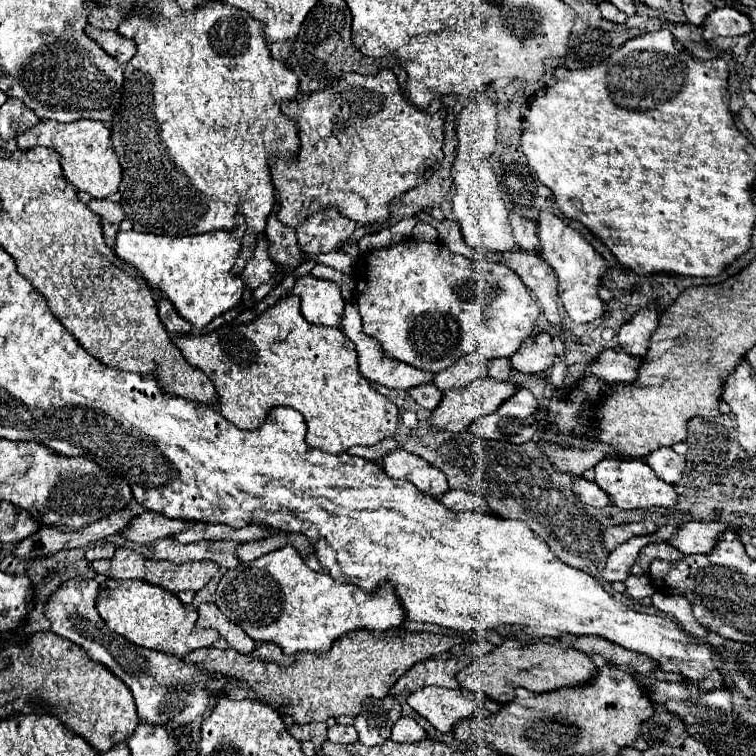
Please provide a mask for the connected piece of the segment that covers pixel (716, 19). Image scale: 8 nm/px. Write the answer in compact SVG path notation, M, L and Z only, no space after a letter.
M721 7L721 9L715 9L711 15L707 15L703 23L703 37L713 39L721 35L743 35L751 29L753 25L747 15L743 15L733 7Z

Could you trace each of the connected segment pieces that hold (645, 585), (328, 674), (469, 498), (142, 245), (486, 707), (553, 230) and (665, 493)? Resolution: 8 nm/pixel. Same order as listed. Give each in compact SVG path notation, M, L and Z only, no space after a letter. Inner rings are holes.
M629 575L629 577L625 579L625 587L627 587L627 593L629 593L631 597L635 597L635 599L653 597L653 593L655 593L655 587L653 587L653 583L649 581L647 575L643 575L643 577Z
M403 627L395 629L395 633L391 631L367 631L367 629L359 629L359 631L351 631L343 637L339 637L331 651L325 655L315 655L315 653L297 653L297 655L285 655L275 643L257 643L253 653L249 655L241 655L235 649L217 649L217 647L209 647L209 649L195 649L189 655L185 655L183 659L187 663L203 663L205 669L213 671L213 673L223 673L227 677L235 677L241 683L231 683L225 691L221 691L219 695L229 695L231 699L265 699L269 705L273 705L275 709L279 709L281 713L289 715L293 719L293 723L305 725L311 721L327 721L329 717L337 717L337 715L351 715L355 717L361 709L361 703L365 697L377 697L383 699L391 685L405 673L409 671L415 663L435 657L439 653L445 653L449 649L453 649L455 645L465 645L473 641L473 633L427 633L427 631L407 631Z
M447 491L441 497L441 503L445 507L449 507L451 511L477 511L477 513L485 513L487 505L485 501L475 495L475 493L467 493L467 491Z
M237 211L235 219L237 223L231 231L209 231L191 237L165 237L153 233L119 231L115 237L115 255L123 263L135 267L149 283L149 287L163 291L185 321L201 329L209 325L215 317L243 303L245 291L255 291L263 283L279 285L287 275L287 267L279 265L271 257L271 241L265 233L259 233L255 255L247 261L243 273L231 273L245 231L245 219L241 211Z
M423 687L407 697L411 709L425 717L437 731L451 731L451 727L465 717L489 717L499 711L499 703L469 691L469 689L443 689Z
M543 211L539 215L537 227L539 227L539 239L541 239L539 257L543 261L547 261L553 267L553 271L557 273L559 297L563 301L567 315L579 325L591 323L591 321L603 317L605 303L599 299L597 289L601 285L601 277L605 273L605 267L607 267L605 259L575 229L567 227L557 215L553 215L549 211Z
M605 457L595 465L595 483L611 497L619 509L647 509L647 507L671 507L677 501L675 487L663 483L643 459L633 457Z

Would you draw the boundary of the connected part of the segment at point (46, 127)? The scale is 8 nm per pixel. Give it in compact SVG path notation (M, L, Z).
M39 121L35 127L29 127L23 135L17 137L19 149L33 147L49 147L61 155L63 177L77 187L77 191L85 191L95 199L105 199L111 193L119 191L121 183L121 165L111 147L111 131L101 121Z

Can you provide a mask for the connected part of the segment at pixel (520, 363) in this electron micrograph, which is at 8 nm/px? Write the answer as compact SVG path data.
M545 331L525 339L511 357L511 367L523 373L541 373L547 371L555 361L553 337Z

